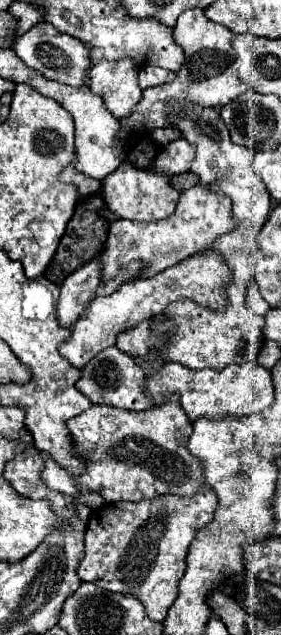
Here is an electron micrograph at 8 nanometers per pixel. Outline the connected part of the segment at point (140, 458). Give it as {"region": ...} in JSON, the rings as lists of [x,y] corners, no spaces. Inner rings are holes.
{"region":[[[177,395],[149,411],[127,411],[113,405],[91,405],[77,417],[67,421],[69,435],[73,439],[73,455],[83,457],[85,473],[69,475],[63,467],[47,453],[43,457],[43,483],[63,495],[81,497],[83,489],[99,493],[105,503],[117,501],[141,501],[153,499],[165,493],[193,495],[203,483],[201,463],[187,451],[187,439],[191,435],[191,423],[181,411]]]}

